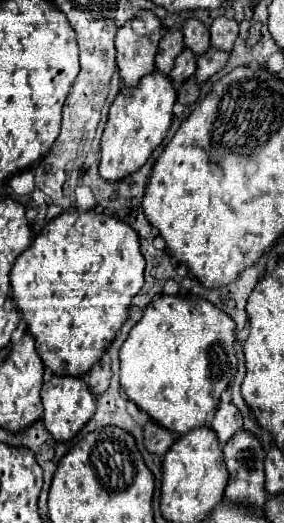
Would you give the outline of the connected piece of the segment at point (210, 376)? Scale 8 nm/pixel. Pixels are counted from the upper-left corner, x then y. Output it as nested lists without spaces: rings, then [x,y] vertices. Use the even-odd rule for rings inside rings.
[[[156,295],[120,349],[120,387],[128,399],[134,401],[138,409],[142,409],[156,425],[168,429],[178,437],[196,427],[202,427],[208,413],[216,411],[222,393],[228,389],[236,375],[234,329],[236,325],[232,325],[232,319],[226,313],[220,313],[216,305],[210,305],[202,297]]]

